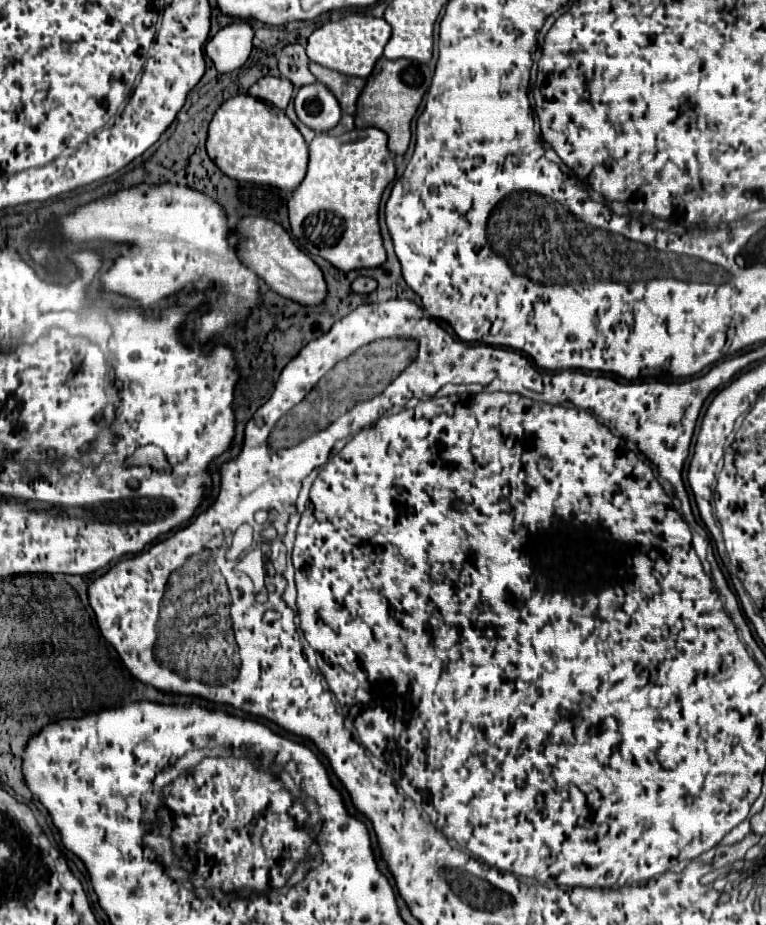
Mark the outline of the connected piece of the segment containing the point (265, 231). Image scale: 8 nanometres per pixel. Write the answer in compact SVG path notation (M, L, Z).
M248 216L236 224L236 230L240 232L238 256L276 294L282 294L284 298L292 298L294 302L298 302L302 306L318 306L318 302L326 300L328 286L326 286L320 266L292 242L288 232L280 224L266 220L266 218Z

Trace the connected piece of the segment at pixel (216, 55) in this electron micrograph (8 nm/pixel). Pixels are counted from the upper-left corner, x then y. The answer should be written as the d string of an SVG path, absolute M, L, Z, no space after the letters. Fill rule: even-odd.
M234 22L222 30L206 44L206 54L214 62L218 74L238 70L250 56L254 30L246 22Z

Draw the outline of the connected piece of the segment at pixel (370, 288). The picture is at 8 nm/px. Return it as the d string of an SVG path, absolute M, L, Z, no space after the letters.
M358 276L354 282L352 282L352 290L356 294L370 294L376 290L376 280L374 278L366 278L366 276Z

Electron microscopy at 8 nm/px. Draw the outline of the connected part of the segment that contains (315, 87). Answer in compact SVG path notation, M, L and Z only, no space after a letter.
M320 82L302 86L294 98L298 118L316 134L330 132L342 118L336 96Z

